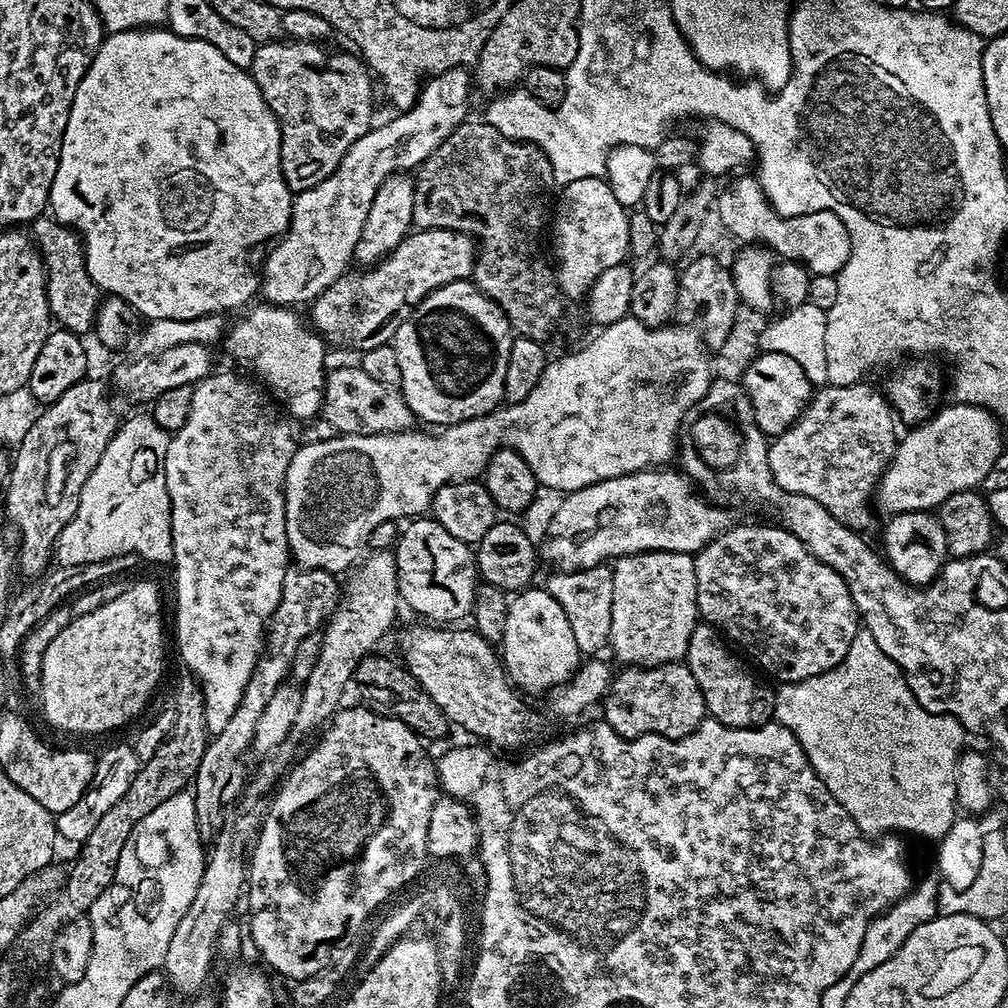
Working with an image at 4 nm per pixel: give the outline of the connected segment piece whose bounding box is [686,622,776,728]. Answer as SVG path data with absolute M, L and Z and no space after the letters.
M700 622L697 623L694 634L690 634L686 663L690 674L694 674L694 682L698 682L698 690L702 690L704 706L711 719L722 722L728 728L759 728L760 725L767 724L773 719L776 711L774 692L771 687L768 689L762 681L756 680L755 674L735 654L737 655L721 633L717 632L712 625Z

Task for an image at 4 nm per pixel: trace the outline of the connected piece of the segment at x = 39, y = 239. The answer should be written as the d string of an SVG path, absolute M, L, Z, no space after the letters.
M41 214L31 221L30 235L44 259L44 270L48 281L48 309L52 312L53 321L61 329L72 333L91 333L96 322L96 310L100 306L102 293L90 274L84 268L84 249L79 243L71 240L67 224L48 214Z

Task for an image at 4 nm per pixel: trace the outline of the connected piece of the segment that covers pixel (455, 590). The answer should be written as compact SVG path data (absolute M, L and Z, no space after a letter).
M416 518L399 533L394 551L400 599L409 604L428 622L460 622L472 611L476 600L478 573L473 549L466 542L458 542L437 520Z

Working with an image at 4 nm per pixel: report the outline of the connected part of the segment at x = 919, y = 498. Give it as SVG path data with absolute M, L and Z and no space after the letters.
M949 404L949 408L941 407L930 419L909 427L908 433L899 437L896 452L878 485L880 508L887 514L936 510L942 502L946 502L946 498L950 498L950 494L958 494L967 488L979 489L996 459L1005 451L1004 436L1000 433L1002 425L992 412L978 404Z

